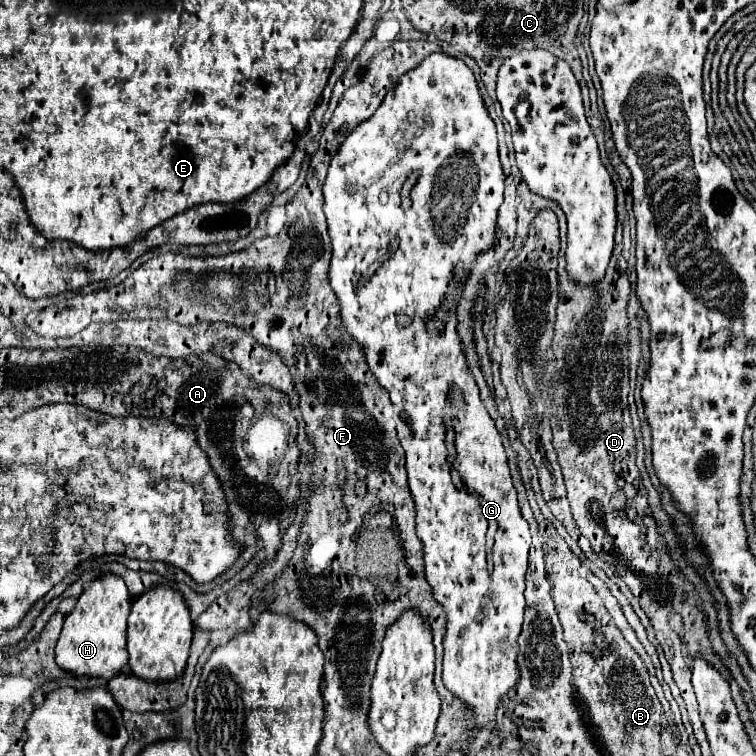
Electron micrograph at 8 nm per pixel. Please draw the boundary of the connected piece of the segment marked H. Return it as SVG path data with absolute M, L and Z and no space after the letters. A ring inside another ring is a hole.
M103 575L95 579L77 599L75 609L65 617L61 637L55 649L55 661L61 669L87 675L87 677L103 677L111 679L115 673L123 669L127 663L127 617L131 607L131 595L127 591L125 581L115 575Z

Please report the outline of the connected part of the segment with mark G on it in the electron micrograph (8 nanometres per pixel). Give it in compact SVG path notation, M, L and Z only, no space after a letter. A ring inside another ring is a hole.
M431 53L429 57L425 57L415 69L407 71L405 75L401 75L399 83L395 85L395 89L391 89L387 93L387 97L383 99L383 103L379 105L379 109L375 111L375 115L363 123L359 123L353 133L345 139L345 143L341 145L339 153L333 157L331 165L329 165L329 173L327 173L327 181L323 187L323 195L325 195L325 217L327 217L327 231L331 237L331 265L329 265L329 285L339 301L339 317L343 323L345 333L351 337L353 343L357 343L367 359L367 367L371 367L373 377L379 381L379 385L383 385L383 389L387 389L391 403L395 407L395 421L397 421L397 437L401 447L405 449L407 455L407 476L408 487L413 493L415 499L415 507L417 507L417 535L423 541L425 547L425 575L429 585L433 587L433 595L435 599L443 605L445 613L447 613L447 635L445 635L445 655L443 655L443 679L445 679L445 687L467 705L467 709L471 707L473 711L473 727L467 729L467 735L473 737L475 733L483 731L489 727L489 731L495 727L495 713L497 713L497 705L503 697L507 697L511 691L517 689L519 683L519 667L517 667L517 653L519 653L519 645L517 645L517 637L521 633L521 625L523 625L525 612L525 573L528 570L528 555L529 545L531 545L531 533L529 533L529 525L527 521L521 517L519 505L517 505L517 491L511 483L511 475L509 475L509 467L507 467L507 457L501 445L501 435L495 429L493 419L487 415L483 401L479 399L479 389L473 381L473 377L469 375L467 363L465 363L465 355L461 349L461 343L457 339L455 333L455 319L451 317L451 307L443 301L449 297L449 293L455 295L455 287L459 283L459 279L463 275L467 275L473 259L477 253L489 249L493 245L493 237L495 237L495 219L497 219L497 209L503 203L503 169L499 163L499 153L497 153L497 133L495 133L495 123L489 117L489 111L481 99L477 81L473 71L461 61L455 59L451 55L445 53ZM403 185L415 185L411 191L412 204L410 208L403 209L401 205L401 187ZM399 239L398 248L394 255L389 257L389 249L391 243ZM373 267L380 267L376 273L369 273ZM445 417L451 417L453 421L453 429L457 433L457 457L453 461L455 469L459 471L459 479L463 487L457 487L453 483L451 477L451 463L449 463L449 451L447 451L447 443L445 443Z

